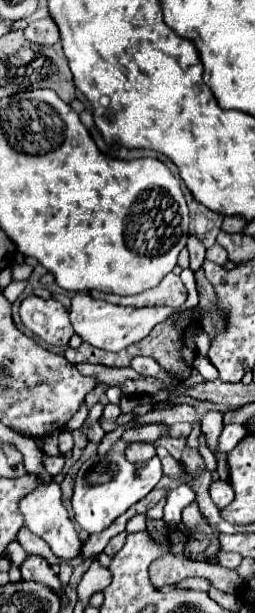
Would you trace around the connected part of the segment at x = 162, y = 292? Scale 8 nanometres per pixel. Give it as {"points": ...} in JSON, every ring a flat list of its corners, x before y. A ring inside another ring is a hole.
{"points":[[169,273,159,287,149,289,141,295,135,297,119,297,119,295,107,295,101,291,91,291,91,297,95,299,105,299,115,305,131,305,131,307,157,307,157,305,169,305,169,307,179,307,187,301,187,289,181,283,181,279,173,273]]}

